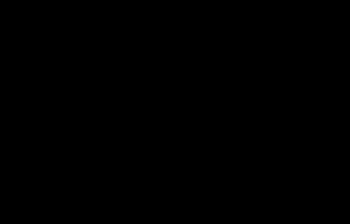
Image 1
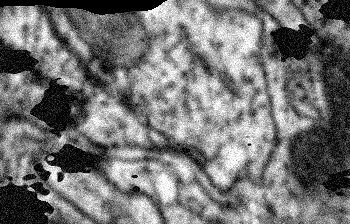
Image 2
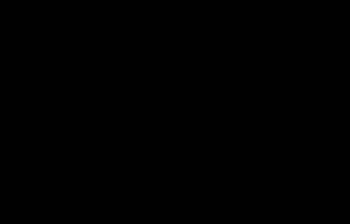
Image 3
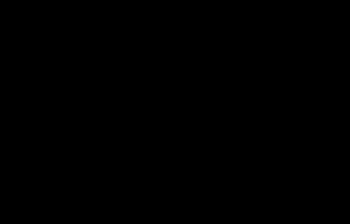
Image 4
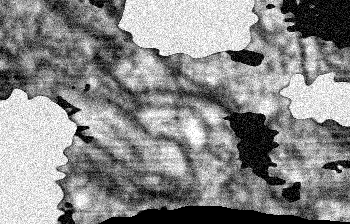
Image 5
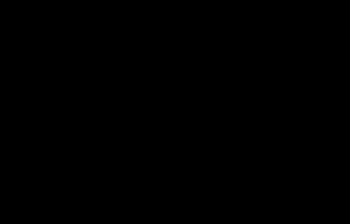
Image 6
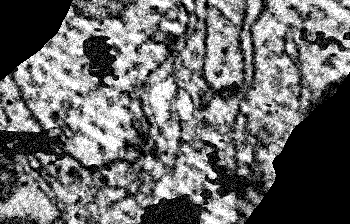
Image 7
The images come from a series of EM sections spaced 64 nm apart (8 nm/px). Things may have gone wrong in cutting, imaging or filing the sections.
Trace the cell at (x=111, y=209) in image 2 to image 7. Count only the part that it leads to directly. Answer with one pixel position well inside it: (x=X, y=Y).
(x=224, y=67)

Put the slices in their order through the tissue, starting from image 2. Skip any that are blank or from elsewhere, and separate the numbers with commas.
2, 5, 7

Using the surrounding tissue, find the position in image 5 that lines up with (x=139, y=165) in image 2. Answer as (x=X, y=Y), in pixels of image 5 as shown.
(x=169, y=112)

